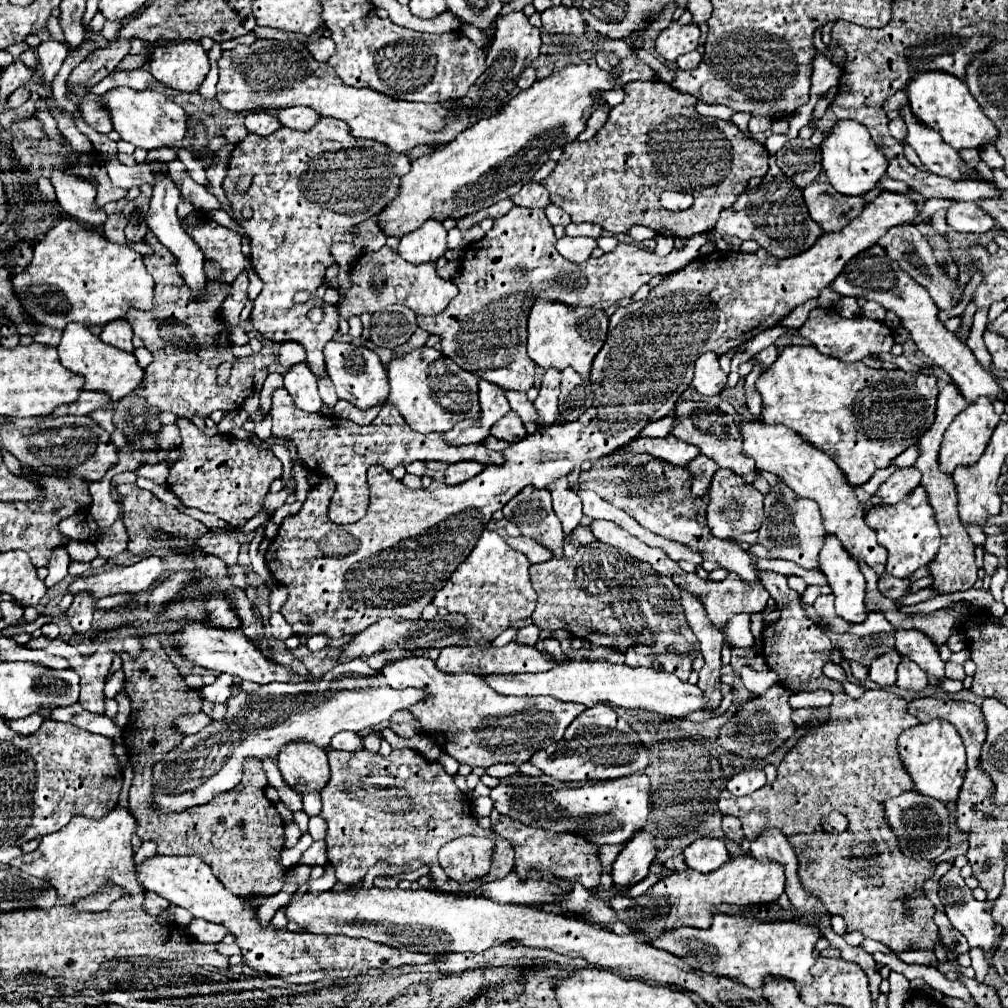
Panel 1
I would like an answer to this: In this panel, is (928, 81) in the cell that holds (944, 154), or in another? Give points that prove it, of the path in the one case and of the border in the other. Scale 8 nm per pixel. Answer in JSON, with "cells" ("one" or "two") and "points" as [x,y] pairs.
{"cells":"two","points":[[908,103],[914,115],[919,119],[919,122],[925,123],[928,127],[938,131],[948,145],[958,150]]}

